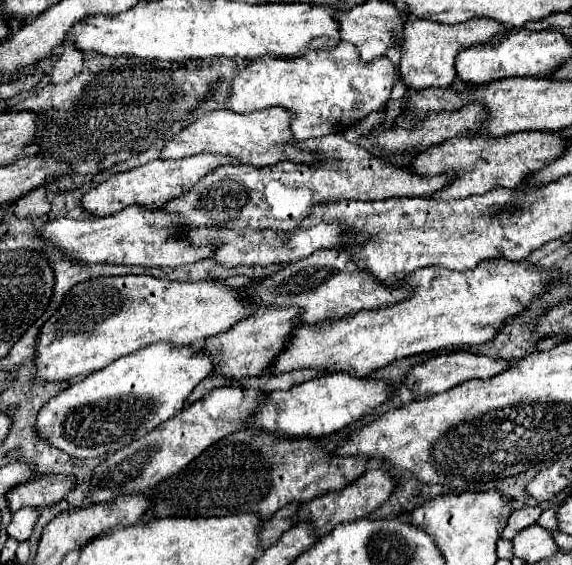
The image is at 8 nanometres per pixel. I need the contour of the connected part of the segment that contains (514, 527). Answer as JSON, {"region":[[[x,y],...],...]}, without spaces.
{"region":[[[525,506],[525,508],[521,508],[521,510],[515,510],[511,516],[509,516],[509,522],[507,522],[507,526],[505,526],[505,530],[503,530],[503,538],[507,538],[507,540],[513,540],[523,528],[529,528],[529,526],[533,526],[535,522],[537,522],[537,518],[541,516],[541,508],[537,506],[537,508],[533,508],[533,506]]]}

